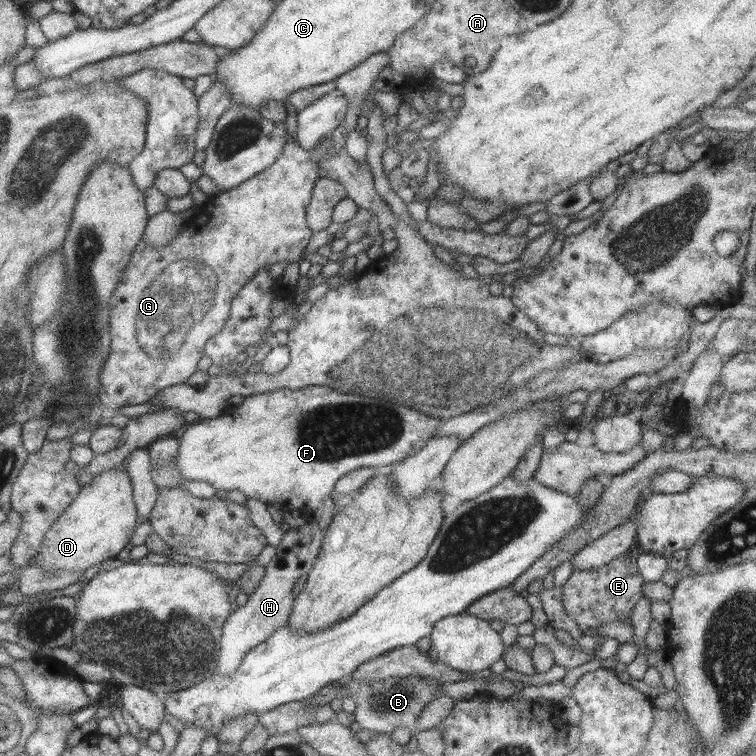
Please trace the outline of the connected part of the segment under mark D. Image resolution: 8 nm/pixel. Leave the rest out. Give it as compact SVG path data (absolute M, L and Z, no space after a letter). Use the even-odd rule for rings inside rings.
M106 469L82 487L70 506L55 520L40 545L38 561L34 565L49 573L58 569L77 571L117 557L139 524L137 516L130 475L120 469Z

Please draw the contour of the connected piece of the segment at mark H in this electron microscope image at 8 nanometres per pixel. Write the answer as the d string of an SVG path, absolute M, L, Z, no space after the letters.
M316 520L290 528L284 533L259 585L251 592L246 604L238 606L225 620L216 673L233 675L246 652L264 642L275 630L288 625L295 599L292 593L294 584L301 579L300 576L308 576L312 570L320 554L324 535L324 530L320 529Z

